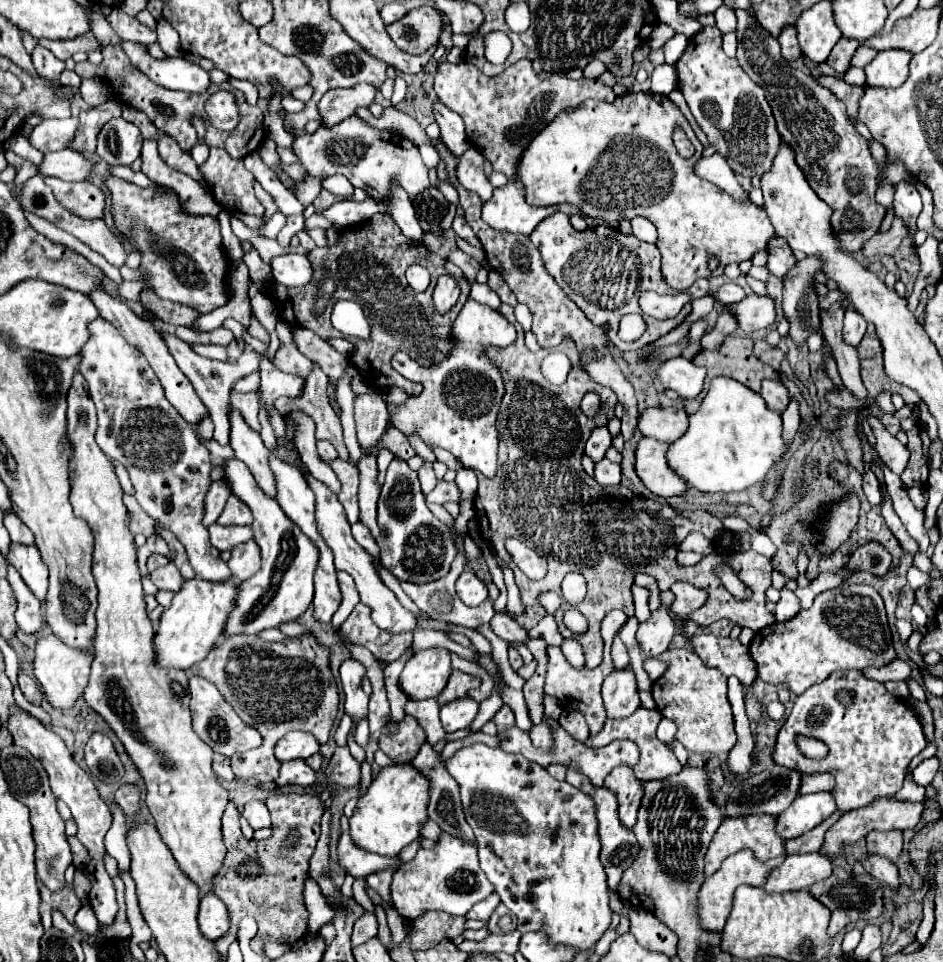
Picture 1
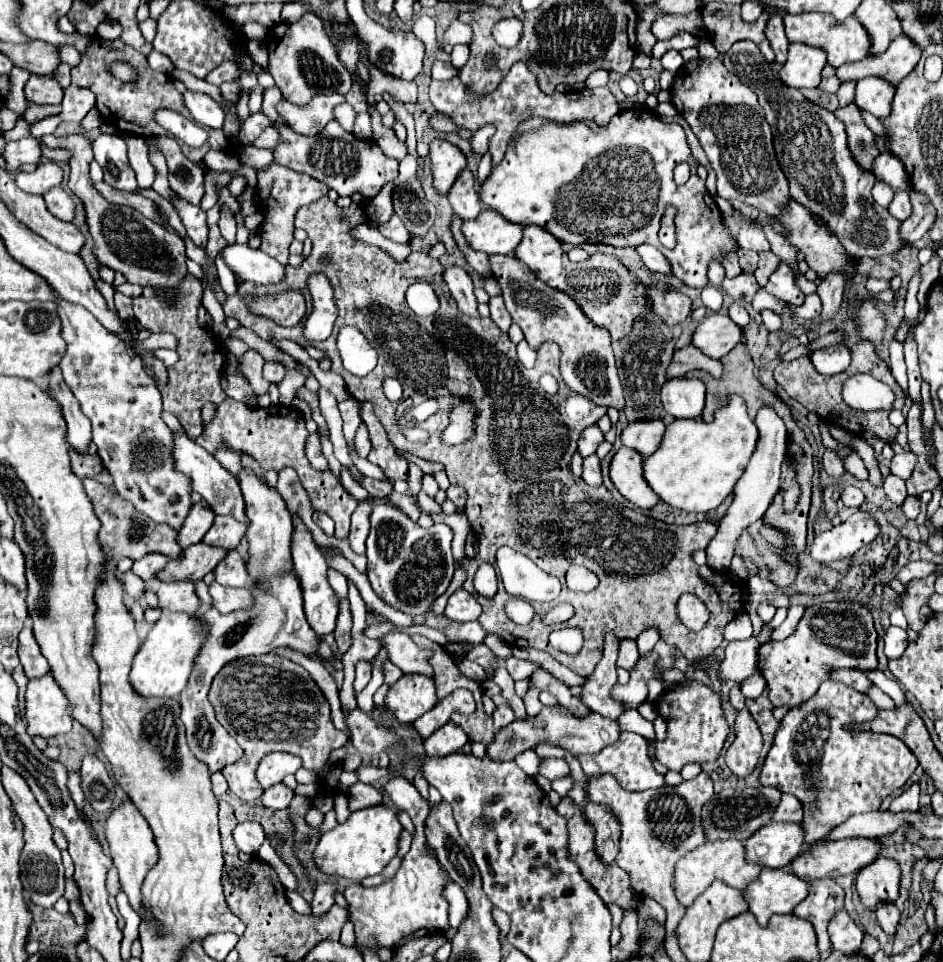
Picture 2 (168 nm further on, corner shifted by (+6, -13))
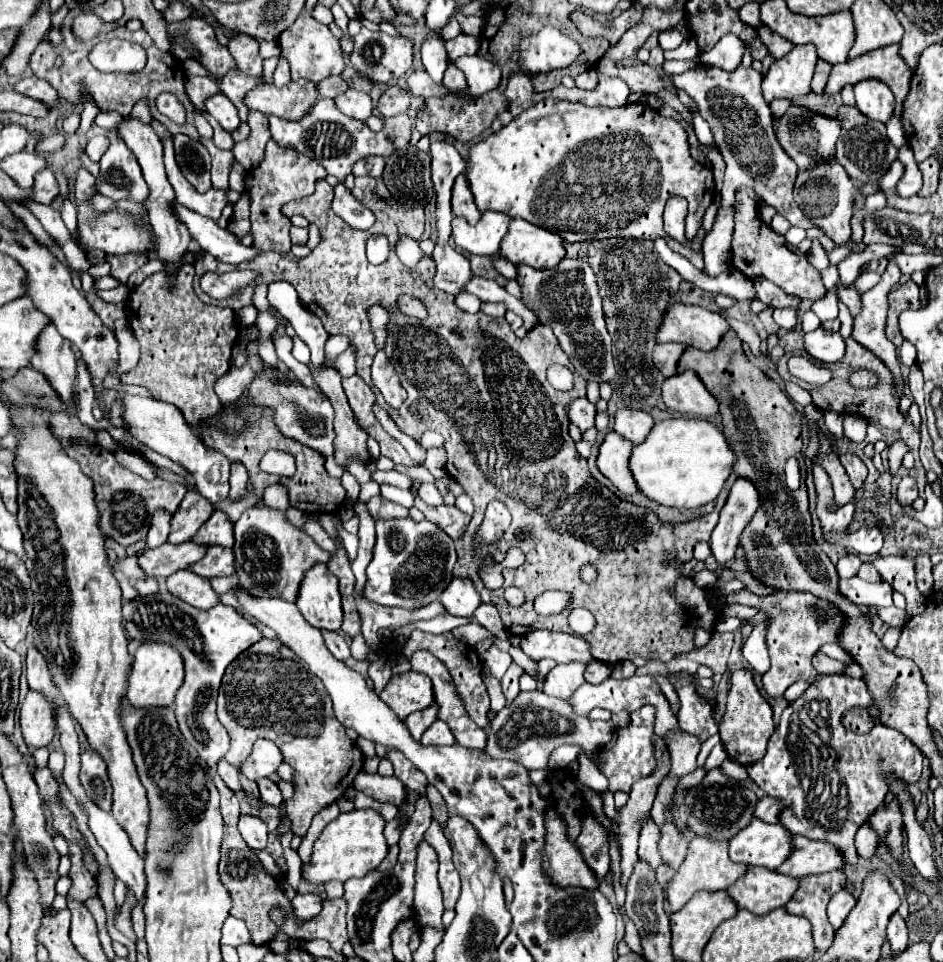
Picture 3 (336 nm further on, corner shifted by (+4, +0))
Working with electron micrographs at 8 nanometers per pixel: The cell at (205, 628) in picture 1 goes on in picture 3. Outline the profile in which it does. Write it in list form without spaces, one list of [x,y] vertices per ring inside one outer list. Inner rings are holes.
[[[141,642],[135,660],[131,664],[131,674],[127,682],[127,698],[133,706],[171,706],[177,688],[183,684],[185,668],[181,654],[167,642]]]

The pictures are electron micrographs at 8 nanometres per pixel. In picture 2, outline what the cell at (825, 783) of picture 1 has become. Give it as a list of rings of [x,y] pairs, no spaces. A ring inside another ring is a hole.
[[[783,795],[771,821],[775,821],[775,823],[799,823],[801,819],[803,819],[801,803],[793,795]]]

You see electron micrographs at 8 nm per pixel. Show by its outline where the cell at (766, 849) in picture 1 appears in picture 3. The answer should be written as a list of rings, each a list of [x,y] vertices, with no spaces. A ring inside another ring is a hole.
[[[693,836],[683,864],[679,866],[677,874],[669,880],[665,888],[665,894],[667,894],[665,912],[673,914],[679,908],[683,908],[697,890],[713,890],[713,892],[723,890],[723,888],[729,888],[737,878],[741,878],[747,870],[747,864],[733,862],[727,852],[729,852],[729,840],[711,840],[709,836]]]

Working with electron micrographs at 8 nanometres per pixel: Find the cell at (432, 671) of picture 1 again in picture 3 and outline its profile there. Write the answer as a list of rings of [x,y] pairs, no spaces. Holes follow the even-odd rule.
[[[403,672],[403,674],[393,674],[383,692],[379,694],[389,708],[397,716],[407,718],[411,712],[423,710],[429,704],[433,704],[433,684],[429,676],[423,676],[421,672]]]

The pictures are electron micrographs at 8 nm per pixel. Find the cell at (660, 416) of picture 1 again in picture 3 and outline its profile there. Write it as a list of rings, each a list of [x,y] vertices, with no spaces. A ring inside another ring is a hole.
[[[623,408],[615,412],[615,432],[631,440],[633,444],[641,444],[649,436],[653,426],[655,426],[653,416],[643,410]]]

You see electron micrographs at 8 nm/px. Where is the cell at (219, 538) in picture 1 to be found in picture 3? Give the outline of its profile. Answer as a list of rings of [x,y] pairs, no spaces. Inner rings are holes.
[[[193,540],[183,544],[157,546],[153,550],[145,550],[139,556],[139,566],[153,578],[167,578],[177,570],[187,570],[191,564],[199,562],[207,552],[207,546],[195,544]]]

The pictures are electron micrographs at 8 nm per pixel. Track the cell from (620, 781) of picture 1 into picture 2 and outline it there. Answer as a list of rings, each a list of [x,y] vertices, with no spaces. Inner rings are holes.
[[[587,803],[583,807],[583,817],[595,829],[595,851],[599,853],[603,863],[613,863],[619,853],[619,823],[599,803]]]

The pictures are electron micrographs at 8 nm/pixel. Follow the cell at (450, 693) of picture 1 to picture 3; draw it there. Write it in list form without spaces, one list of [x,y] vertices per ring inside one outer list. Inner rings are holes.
[[[431,704],[429,708],[425,708],[421,712],[413,712],[413,714],[409,714],[405,718],[405,722],[407,722],[409,730],[413,732],[413,738],[415,740],[419,740],[423,736],[423,732],[437,720],[437,712],[439,712],[437,704]]]

